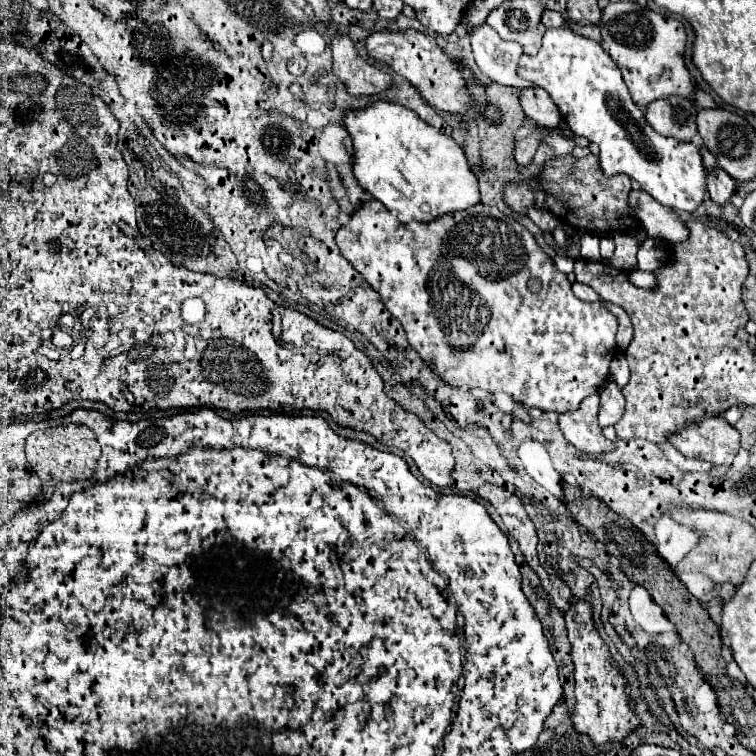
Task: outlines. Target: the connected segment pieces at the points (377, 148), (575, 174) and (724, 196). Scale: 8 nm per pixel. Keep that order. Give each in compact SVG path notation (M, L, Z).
M374 101L362 109L348 109L344 115L344 129L352 139L352 171L356 181L374 199L384 203L388 211L398 213L402 223L432 221L438 215L468 209L480 201L478 179L470 171L464 149L448 135L424 123L414 111L390 101Z
M572 155L550 159L544 167L542 181L540 183L524 183L518 189L508 187L504 191L504 201L518 213L526 213L526 207L534 205L532 187L546 191L546 209L556 215L562 223L568 223L582 231L592 231L596 235L616 231L632 231L638 227L638 219L634 217L630 205L628 205L628 193L630 193L630 179L628 175L614 175L608 177L604 171L600 171L600 163L596 155L588 155L584 159L574 159Z
M716 169L708 175L708 195L720 207L724 207L730 201L730 197L736 193L736 187L736 181L724 169Z

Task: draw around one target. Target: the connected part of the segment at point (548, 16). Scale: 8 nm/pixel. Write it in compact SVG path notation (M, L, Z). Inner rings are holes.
M548 9L542 13L542 23L544 23L546 27L562 27L562 25L566 25L566 21L562 19L560 13L548 11Z

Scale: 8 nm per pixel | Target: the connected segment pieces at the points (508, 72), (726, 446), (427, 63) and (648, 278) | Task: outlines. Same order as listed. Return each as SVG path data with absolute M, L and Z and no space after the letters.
M486 23L470 31L470 41L476 65L490 81L517 88L536 86L516 75L516 65L522 55L522 47L518 43L500 39L500 35Z
M704 417L698 425L686 423L678 433L672 433L668 437L668 443L676 447L684 457L690 459L702 459L712 465L730 465L740 449L740 435L736 429L732 429L724 419L720 417Z
M404 29L404 31L378 31L370 33L366 37L366 51L374 59L382 59L386 65L390 65L398 75L408 79L416 91L422 95L422 99L432 105L434 109L446 111L446 113L464 113L470 107L470 95L464 89L464 77L456 69L458 59L448 57L438 45L436 39L420 33L416 29Z
M637 269L628 275L628 281L640 288L654 288L656 277L653 273Z

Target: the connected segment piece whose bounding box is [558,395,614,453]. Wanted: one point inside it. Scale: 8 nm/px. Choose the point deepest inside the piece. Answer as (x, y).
(579, 427)

